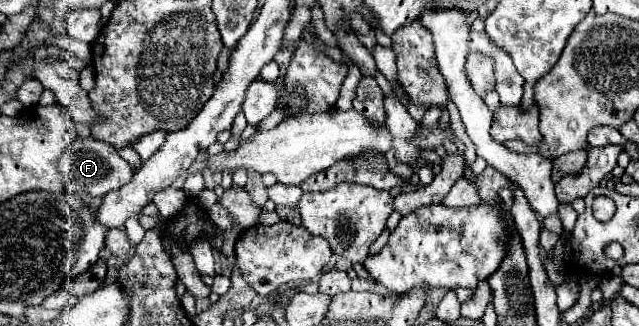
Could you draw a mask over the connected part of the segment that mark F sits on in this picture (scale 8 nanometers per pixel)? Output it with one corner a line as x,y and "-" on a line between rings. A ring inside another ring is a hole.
78,136
62,154
60,168
68,172
68,190
80,192
80,194
92,194
92,196
106,196
110,190
116,190
130,182
132,168
130,164
118,154
118,150
102,140
96,140
92,136

